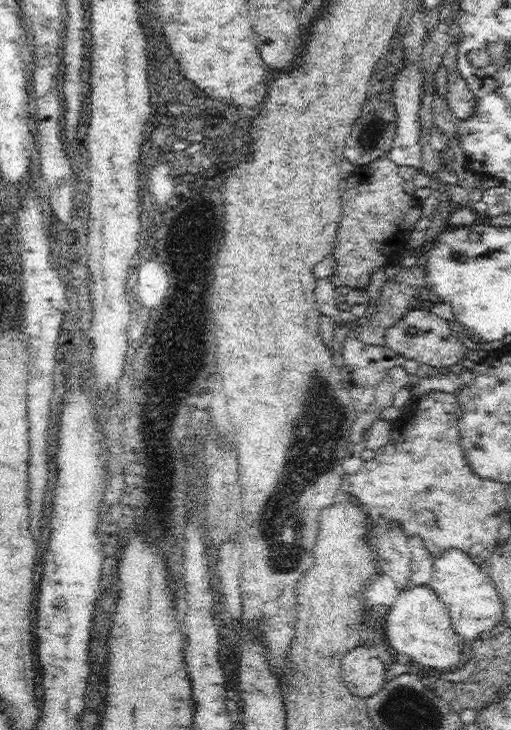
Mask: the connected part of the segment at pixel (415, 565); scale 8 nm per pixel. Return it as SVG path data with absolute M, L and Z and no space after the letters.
M420 537L409 538L409 549L411 550L411 579L408 583L410 589L414 587L428 587L435 571L435 559L433 554L420 541Z

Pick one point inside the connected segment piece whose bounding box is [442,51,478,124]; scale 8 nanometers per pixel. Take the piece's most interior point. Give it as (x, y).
(463, 105)

